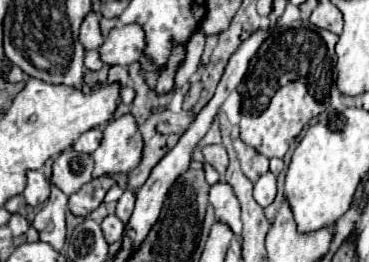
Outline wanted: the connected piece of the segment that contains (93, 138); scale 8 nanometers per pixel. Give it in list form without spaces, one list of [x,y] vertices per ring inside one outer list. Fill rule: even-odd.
[[[89,129],[79,137],[79,141],[75,141],[73,149],[79,151],[79,153],[89,153],[91,155],[101,145],[101,139],[103,139],[101,129]]]

